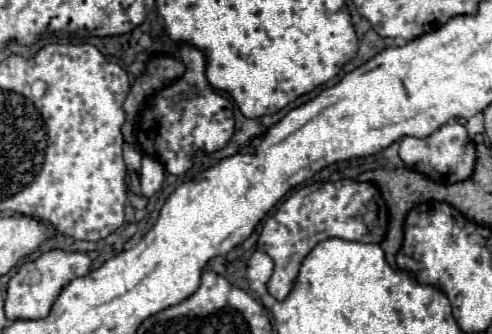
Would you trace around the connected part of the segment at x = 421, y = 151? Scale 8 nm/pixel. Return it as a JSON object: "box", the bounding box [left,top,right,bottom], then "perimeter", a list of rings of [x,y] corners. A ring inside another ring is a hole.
{"box":[400,121,476,183],"perimeter":[[[450,121],[442,125],[438,131],[434,131],[430,137],[424,139],[404,137],[400,141],[400,159],[406,163],[406,167],[430,177],[436,183],[458,183],[472,175],[476,161],[476,147],[470,143],[464,125]]]}

